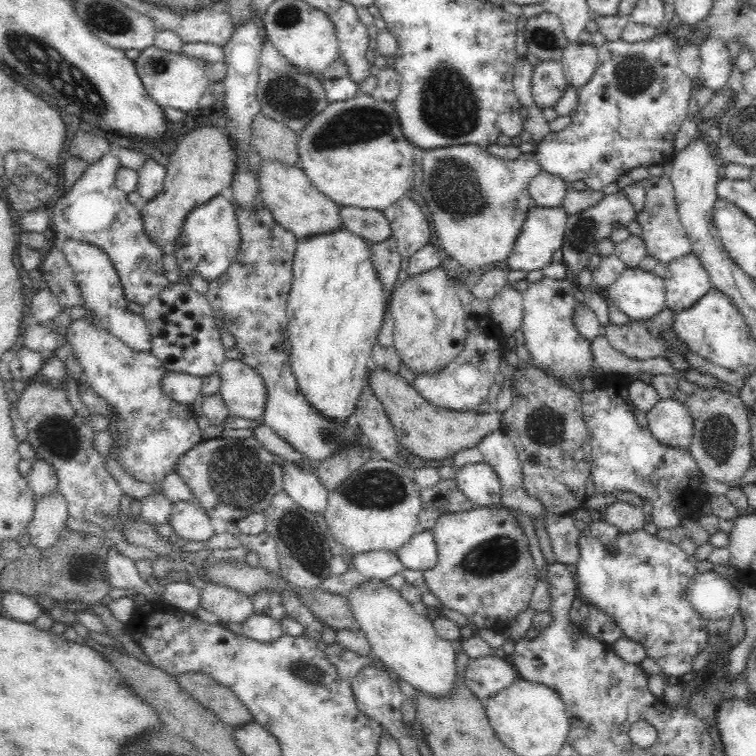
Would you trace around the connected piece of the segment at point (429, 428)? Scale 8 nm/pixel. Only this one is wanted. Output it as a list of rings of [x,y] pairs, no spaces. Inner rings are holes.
[[[371,365],[365,381],[368,381],[370,391],[384,407],[406,455],[438,460],[454,456],[462,448],[477,446],[478,441],[487,434],[502,431],[502,413],[492,410],[478,414],[475,411],[453,411],[434,406],[400,374],[382,367]]]

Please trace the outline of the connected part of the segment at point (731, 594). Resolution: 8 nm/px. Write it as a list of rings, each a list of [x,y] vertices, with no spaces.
[[[714,570],[697,573],[687,590],[690,606],[708,623],[731,618],[739,610],[740,595]]]

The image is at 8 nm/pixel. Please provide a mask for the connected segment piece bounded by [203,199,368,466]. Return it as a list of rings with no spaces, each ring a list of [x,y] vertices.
[[[260,199],[258,200],[258,206],[254,208],[254,210],[242,210],[234,203],[234,207],[236,207],[236,217],[238,217],[238,225],[240,225],[240,237],[241,237],[241,248],[238,254],[238,259],[236,262],[233,262],[232,266],[228,268],[228,271],[220,276],[217,280],[210,281],[208,284],[208,292],[203,295],[210,302],[210,305],[213,307],[215,311],[215,317],[222,319],[222,322],[226,325],[225,328],[231,332],[236,338],[237,348],[240,351],[241,358],[244,361],[244,364],[251,366],[255,372],[263,379],[264,385],[267,389],[268,400],[266,402],[266,408],[264,410],[262,422],[265,425],[268,425],[280,438],[284,439],[284,442],[291,446],[302,458],[303,460],[307,460],[307,462],[311,462],[312,464],[322,464],[324,460],[328,460],[334,454],[338,454],[340,450],[344,450],[344,448],[352,448],[354,444],[361,444],[364,446],[364,442],[368,441],[365,434],[360,430],[360,425],[353,420],[353,418],[348,418],[346,421],[336,421],[332,418],[324,417],[324,415],[320,414],[318,410],[312,406],[312,403],[308,401],[308,399],[304,396],[304,393],[301,393],[299,385],[297,384],[297,379],[295,378],[294,372],[291,367],[291,363],[289,362],[289,355],[284,352],[284,340],[287,338],[287,330],[288,330],[288,320],[287,320],[287,302],[289,300],[289,293],[292,286],[292,260],[294,258],[294,252],[296,252],[296,243],[298,243],[298,239],[296,239],[296,235],[292,234],[292,232],[288,232],[288,230],[284,230],[283,226],[276,224],[272,215],[268,212],[268,209],[261,204]]]

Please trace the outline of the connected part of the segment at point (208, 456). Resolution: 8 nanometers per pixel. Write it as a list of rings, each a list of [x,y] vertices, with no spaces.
[[[216,437],[203,439],[176,459],[174,473],[182,478],[190,488],[193,498],[210,519],[220,518],[227,524],[245,518],[253,512],[263,512],[271,498],[284,488],[284,467],[282,461],[268,452],[253,437],[237,438]]]

